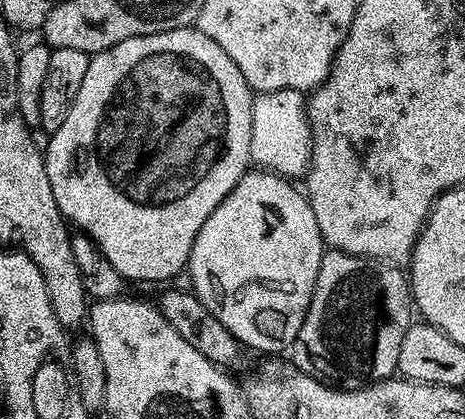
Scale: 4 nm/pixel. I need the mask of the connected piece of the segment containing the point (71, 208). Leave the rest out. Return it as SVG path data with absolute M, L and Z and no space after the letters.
M196 27L124 39L124 43L116 43L116 47L93 54L88 63L88 72L80 83L80 91L76 91L76 99L72 99L72 107L68 115L64 115L64 123L60 123L58 130L50 135L48 149L44 154L48 183L52 183L56 207L71 226L79 225L98 244L97 252L104 254L108 263L112 263L112 267L116 267L116 271L120 271L127 282L169 282L189 266L192 243L200 227L204 227L204 219L208 219L208 215L216 211L216 207L230 194L232 187L236 187L236 183L240 183L242 176L251 168L254 98L250 84L246 82L244 75L240 75L240 67L236 67L236 63L228 59L228 54Z

